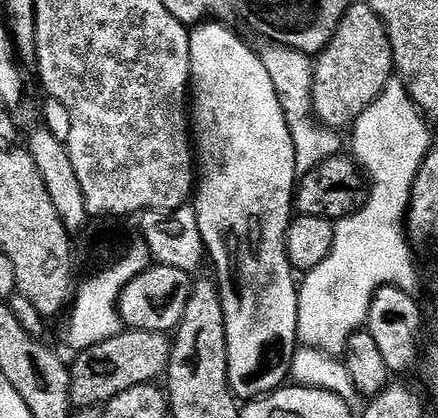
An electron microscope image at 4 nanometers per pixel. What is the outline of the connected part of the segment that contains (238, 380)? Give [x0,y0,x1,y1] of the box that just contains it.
[189,22,297,402]

